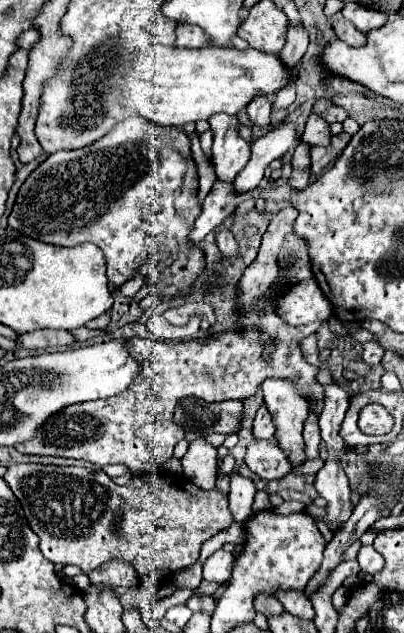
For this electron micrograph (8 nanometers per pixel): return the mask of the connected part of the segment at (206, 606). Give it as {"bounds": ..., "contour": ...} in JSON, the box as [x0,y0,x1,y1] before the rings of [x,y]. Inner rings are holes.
{"bounds":[187,596,215,614],"contour":[[[193,596],[187,606],[193,610],[193,612],[207,612],[207,614],[213,614],[215,610],[215,600],[211,596]]]}

